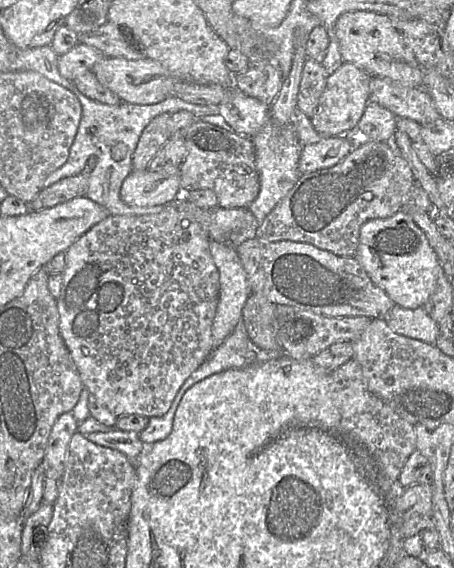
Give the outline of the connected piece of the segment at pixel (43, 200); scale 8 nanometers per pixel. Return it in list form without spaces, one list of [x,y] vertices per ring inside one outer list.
[[[83,175],[60,179],[53,185],[42,188],[30,202],[30,210],[41,210],[67,202],[77,197],[84,197],[88,191],[88,180]]]

